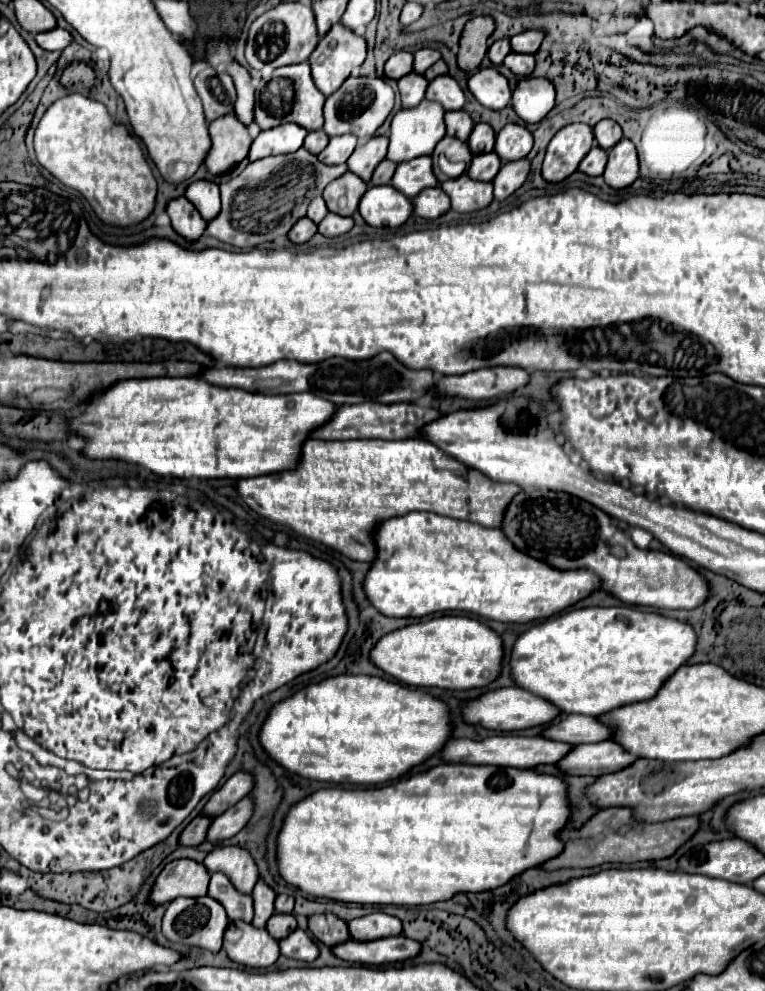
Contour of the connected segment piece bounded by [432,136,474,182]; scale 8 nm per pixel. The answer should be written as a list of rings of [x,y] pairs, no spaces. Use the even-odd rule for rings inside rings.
[[[446,136],[444,140],[440,140],[440,144],[436,146],[436,150],[434,150],[434,154],[432,154],[432,160],[434,160],[434,176],[440,180],[440,182],[444,182],[444,180],[448,180],[448,176],[446,174],[442,174],[440,172],[440,168],[438,168],[438,156],[440,154],[444,154],[448,160],[452,160],[452,162],[466,162],[466,164],[470,164],[472,162],[472,158],[474,158],[474,154],[470,152],[470,148],[468,148],[468,144],[466,142],[462,142],[462,140],[456,140],[456,138],[450,138],[450,136]]]

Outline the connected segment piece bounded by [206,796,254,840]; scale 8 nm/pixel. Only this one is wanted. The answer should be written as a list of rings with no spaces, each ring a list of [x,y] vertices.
[[[252,796],[250,798],[242,798],[238,804],[228,808],[224,814],[214,818],[214,822],[210,824],[206,840],[226,840],[226,838],[232,838],[234,834],[238,834],[248,824],[248,820],[252,818],[252,812],[254,812]]]

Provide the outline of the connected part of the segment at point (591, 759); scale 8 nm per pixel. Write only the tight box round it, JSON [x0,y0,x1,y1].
[558,742,638,776]

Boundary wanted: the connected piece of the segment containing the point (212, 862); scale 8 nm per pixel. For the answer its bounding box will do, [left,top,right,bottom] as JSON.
[204,846,258,894]

